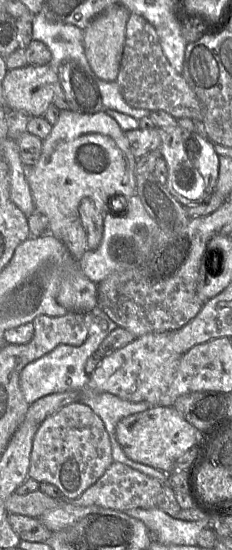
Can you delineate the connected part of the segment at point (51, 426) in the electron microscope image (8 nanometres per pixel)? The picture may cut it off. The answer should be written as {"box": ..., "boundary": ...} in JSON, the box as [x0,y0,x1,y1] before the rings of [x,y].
{"box":[28,402,112,499],"boundary":[[[73,402],[46,417],[33,437],[28,476],[55,485],[68,499],[79,497],[112,464],[111,444],[101,418],[83,402]]]}

